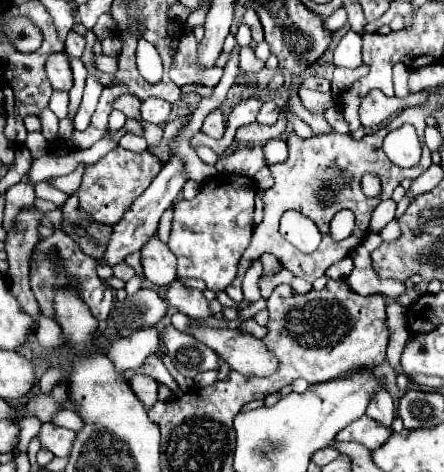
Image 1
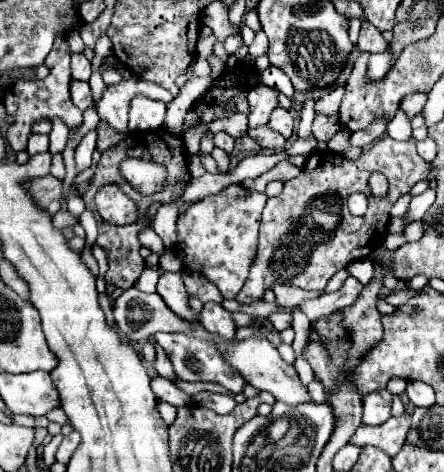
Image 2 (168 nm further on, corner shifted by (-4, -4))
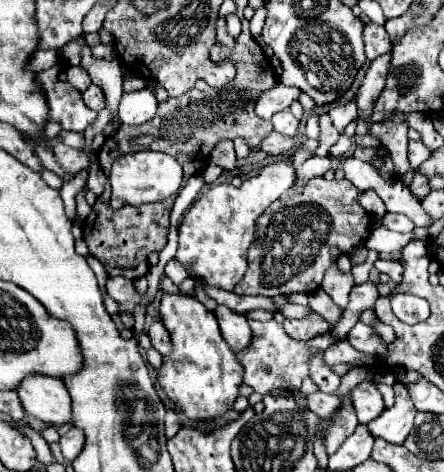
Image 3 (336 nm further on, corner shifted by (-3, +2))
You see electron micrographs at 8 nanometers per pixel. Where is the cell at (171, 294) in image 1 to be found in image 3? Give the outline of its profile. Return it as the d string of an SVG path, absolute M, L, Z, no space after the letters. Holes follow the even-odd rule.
M218 305L218 309L216 309L214 315L218 319L222 337L226 339L226 343L230 345L232 351L240 353L242 349L246 349L246 345L250 345L250 333L252 333L252 329L250 329L248 319L244 315L238 315L238 313L230 311L224 305Z

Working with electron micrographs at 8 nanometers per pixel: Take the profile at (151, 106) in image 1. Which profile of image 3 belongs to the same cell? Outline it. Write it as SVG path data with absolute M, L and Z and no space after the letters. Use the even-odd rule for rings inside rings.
M150 89L124 93L118 109L118 119L124 125L142 125L156 115L158 101Z

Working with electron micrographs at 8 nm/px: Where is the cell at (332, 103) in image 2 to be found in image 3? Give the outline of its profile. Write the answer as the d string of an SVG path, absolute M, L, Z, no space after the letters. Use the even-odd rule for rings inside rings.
M314 111L314 113L306 119L306 135L308 135L310 139L318 139L318 135L320 135L318 117L320 117L320 111Z

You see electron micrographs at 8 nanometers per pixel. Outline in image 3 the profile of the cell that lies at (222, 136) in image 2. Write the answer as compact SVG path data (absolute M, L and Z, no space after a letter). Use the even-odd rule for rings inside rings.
M220 141L210 153L210 161L216 163L218 167L222 167L224 171L234 171L236 169L236 153L234 153L232 141Z

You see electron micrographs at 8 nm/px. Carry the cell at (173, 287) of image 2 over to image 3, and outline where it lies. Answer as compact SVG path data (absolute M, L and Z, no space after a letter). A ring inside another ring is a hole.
M162 293L160 319L172 337L172 351L162 357L162 365L156 369L158 385L174 407L186 415L186 423L194 425L214 421L222 413L230 411L240 395L242 363L222 339L214 313L194 297Z

